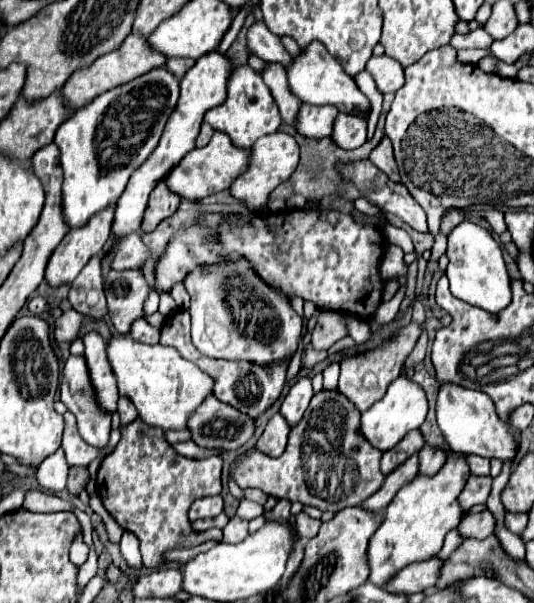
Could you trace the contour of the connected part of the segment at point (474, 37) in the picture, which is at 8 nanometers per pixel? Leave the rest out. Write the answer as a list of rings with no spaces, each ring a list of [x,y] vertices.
[[[478,27],[476,31],[468,33],[468,35],[454,35],[450,45],[454,49],[486,49],[486,45],[490,45],[490,41],[494,41],[482,27]]]

